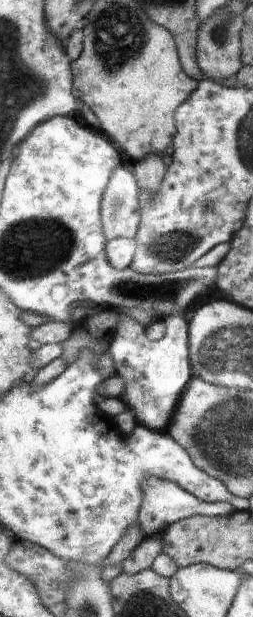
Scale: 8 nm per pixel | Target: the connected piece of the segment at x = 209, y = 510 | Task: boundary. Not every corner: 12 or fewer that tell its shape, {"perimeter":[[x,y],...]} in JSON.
{"perimeter":[[171,481],[146,487],[139,526],[162,534],[190,516],[229,516],[226,502],[205,502]]}

